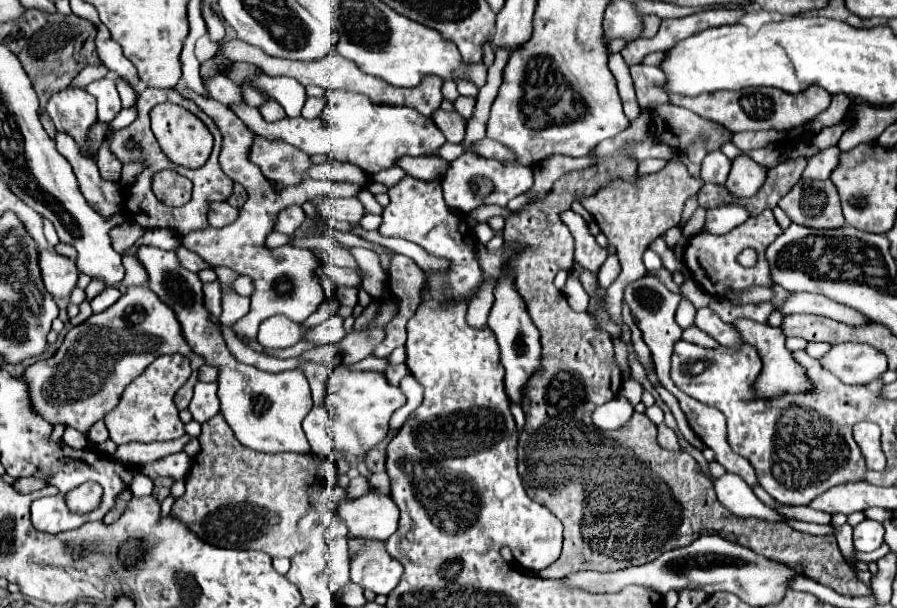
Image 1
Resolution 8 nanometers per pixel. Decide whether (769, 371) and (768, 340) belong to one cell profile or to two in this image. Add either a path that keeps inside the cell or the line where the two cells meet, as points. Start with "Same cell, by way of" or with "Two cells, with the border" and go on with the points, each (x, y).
Same cell, by way of (777, 354)

